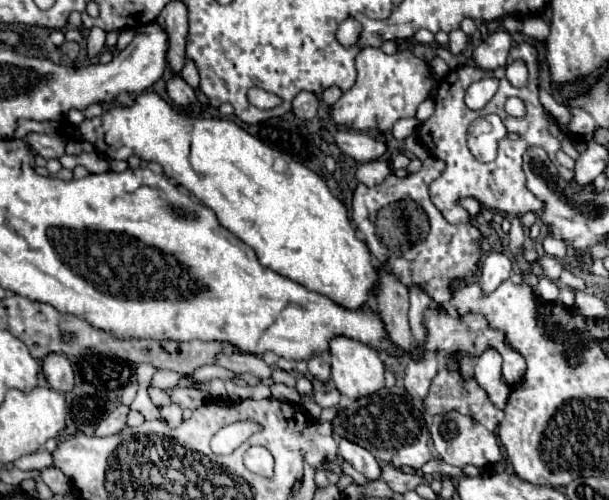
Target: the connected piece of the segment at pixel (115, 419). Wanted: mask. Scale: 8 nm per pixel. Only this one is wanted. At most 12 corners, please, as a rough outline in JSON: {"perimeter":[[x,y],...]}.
{"perimeter":[[117,405],[97,427],[95,435],[121,433],[129,407]]}

